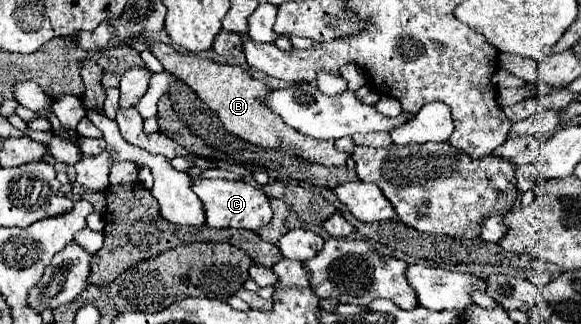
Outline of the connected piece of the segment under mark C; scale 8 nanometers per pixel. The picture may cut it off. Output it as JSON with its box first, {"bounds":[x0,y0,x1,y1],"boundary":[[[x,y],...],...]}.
{"bounds":[192,180,272,230],"boundary":[[[198,180],[192,190],[196,192],[196,196],[204,202],[206,208],[206,224],[210,228],[242,228],[242,230],[260,230],[264,228],[270,220],[272,220],[272,210],[270,210],[270,202],[268,196],[254,188],[248,182],[242,180]]]}

